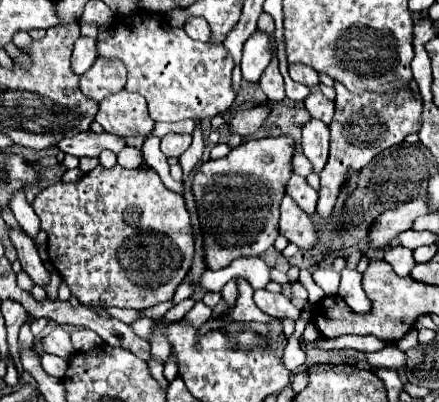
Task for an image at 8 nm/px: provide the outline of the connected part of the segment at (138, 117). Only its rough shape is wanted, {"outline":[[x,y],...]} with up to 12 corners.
{"outline":[[116,92],[96,122],[116,136],[148,136],[144,96]]}

